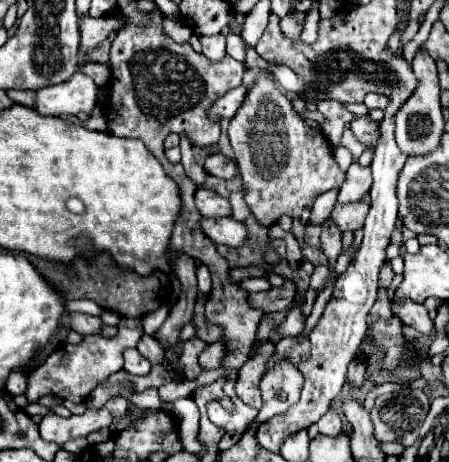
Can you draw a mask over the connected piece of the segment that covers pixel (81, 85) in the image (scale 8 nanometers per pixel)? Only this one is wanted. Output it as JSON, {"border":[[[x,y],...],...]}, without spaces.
{"border":[[[76,71],[68,83],[36,89],[34,105],[40,115],[76,115],[80,111],[90,115],[96,103],[96,89],[96,83],[88,75]]]}

